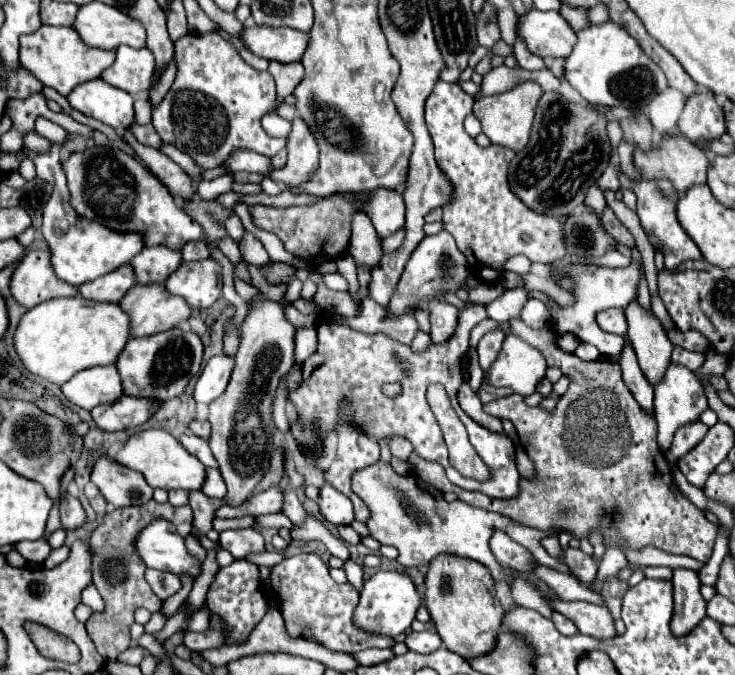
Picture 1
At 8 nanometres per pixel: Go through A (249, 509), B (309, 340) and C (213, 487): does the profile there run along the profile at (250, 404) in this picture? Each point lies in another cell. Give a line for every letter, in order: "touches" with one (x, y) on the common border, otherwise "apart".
A: touches (240, 503)
B: touches (293, 345)
C: touches (223, 480)

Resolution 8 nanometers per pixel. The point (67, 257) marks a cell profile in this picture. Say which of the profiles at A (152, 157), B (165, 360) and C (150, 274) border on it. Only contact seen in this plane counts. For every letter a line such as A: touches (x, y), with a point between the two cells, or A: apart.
A: apart
B: apart
C: touches (135, 254)

